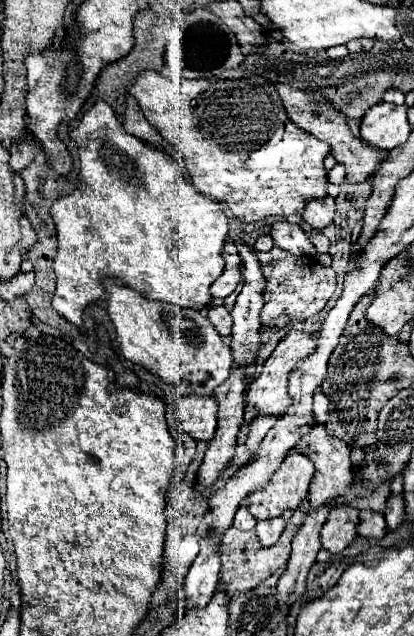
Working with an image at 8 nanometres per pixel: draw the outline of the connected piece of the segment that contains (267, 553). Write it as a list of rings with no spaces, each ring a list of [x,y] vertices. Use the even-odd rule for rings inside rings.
[[[306,504],[296,508],[288,526],[286,526],[286,530],[282,532],[280,540],[270,548],[264,548],[260,544],[256,530],[242,531],[234,528],[234,526],[230,530],[226,530],[226,534],[222,536],[222,550],[220,550],[220,556],[222,556],[222,574],[220,574],[222,582],[220,584],[226,584],[226,590],[230,592],[230,598],[236,598],[240,592],[248,592],[248,590],[256,588],[260,582],[264,582],[268,576],[272,576],[278,568],[282,568],[288,562],[292,538],[296,536],[298,528],[302,526],[306,512],[308,512]]]

